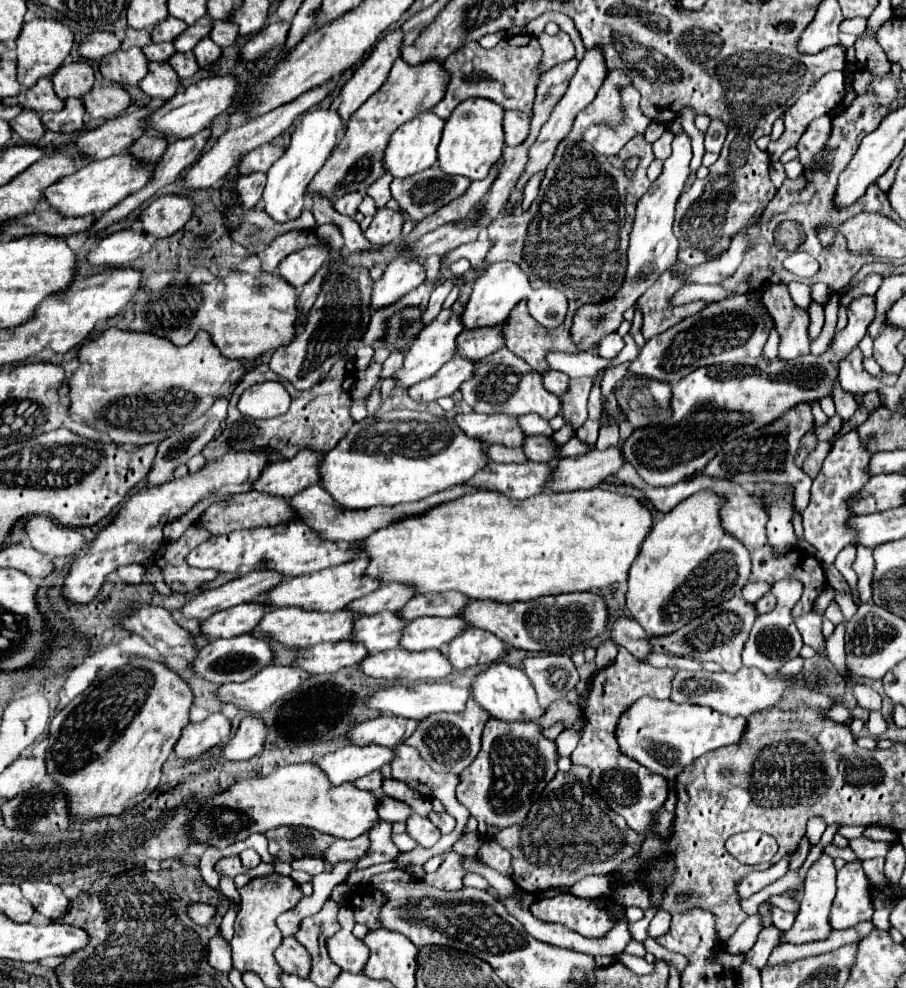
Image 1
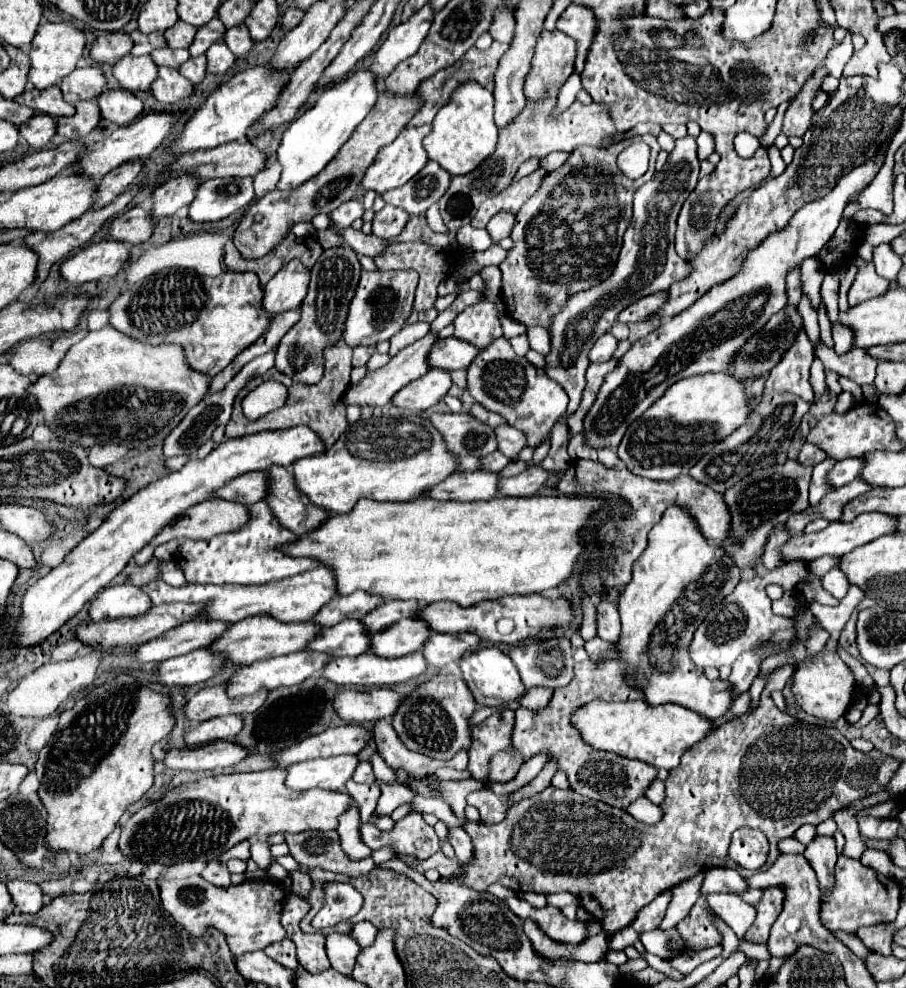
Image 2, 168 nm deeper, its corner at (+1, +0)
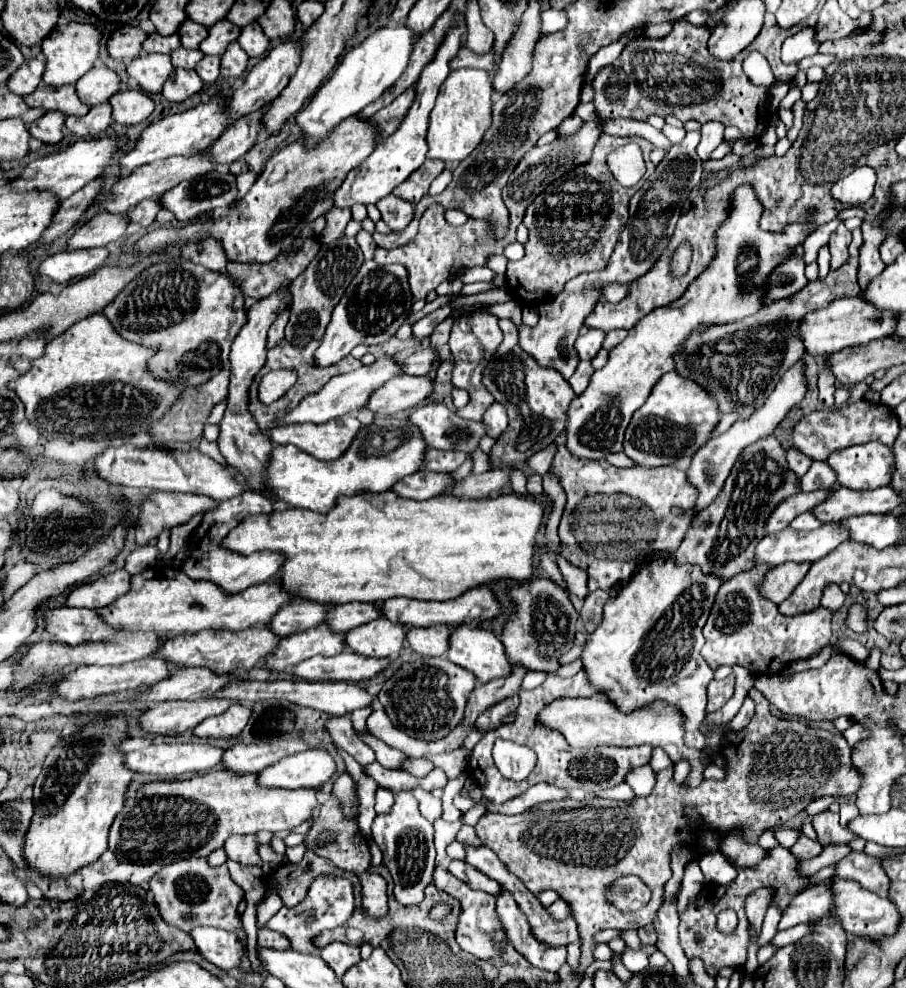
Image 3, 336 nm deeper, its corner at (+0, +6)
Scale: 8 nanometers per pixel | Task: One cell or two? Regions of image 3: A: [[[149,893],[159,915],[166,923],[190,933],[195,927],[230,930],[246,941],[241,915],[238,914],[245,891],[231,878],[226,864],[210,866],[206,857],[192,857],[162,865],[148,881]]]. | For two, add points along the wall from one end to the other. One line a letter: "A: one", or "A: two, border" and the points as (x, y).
A: one

